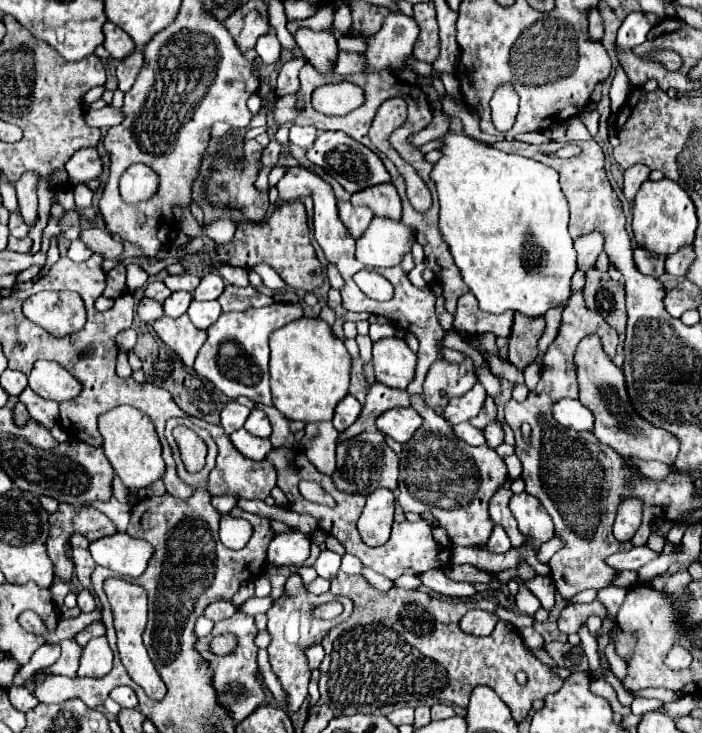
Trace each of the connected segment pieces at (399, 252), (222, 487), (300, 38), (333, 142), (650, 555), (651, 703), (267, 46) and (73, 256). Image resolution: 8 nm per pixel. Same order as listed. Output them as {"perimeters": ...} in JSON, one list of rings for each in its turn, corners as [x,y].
{"perimeters":[[[[375,217],[367,231],[355,241],[355,257],[373,269],[395,267],[401,263],[403,255],[411,251],[415,243],[413,229],[405,227],[401,221],[391,221],[387,217]]],[[[209,425],[209,433],[219,447],[219,455],[217,455],[215,469],[209,473],[209,479],[207,479],[207,491],[211,495],[233,495],[237,499],[265,499],[277,483],[275,467],[269,465],[267,461],[251,461],[243,457],[221,427]]],[[[299,27],[295,33],[295,41],[301,47],[305,59],[317,71],[333,71],[333,63],[337,59],[337,39],[331,31],[313,31],[307,27]]],[[[321,131],[313,147],[307,151],[307,159],[319,167],[323,167],[333,179],[341,183],[349,193],[357,193],[361,189],[379,185],[379,183],[389,183],[391,175],[387,173],[383,161],[365,145],[359,141],[351,139],[343,131]]],[[[633,547],[631,551],[619,551],[611,557],[607,557],[607,565],[615,567],[615,571],[637,571],[641,565],[653,561],[657,553],[653,553],[649,547]]],[[[637,697],[631,704],[631,711],[635,715],[642,715],[645,712],[657,711],[662,707],[663,703],[657,699],[646,699]]],[[[275,33],[261,35],[257,39],[255,49],[257,49],[257,53],[259,53],[259,57],[261,57],[261,61],[265,65],[275,65],[281,59],[281,43],[279,43],[279,39],[277,39]]],[[[71,243],[71,247],[69,247],[67,255],[69,255],[69,259],[71,259],[71,261],[81,263],[81,261],[87,261],[93,253],[91,253],[91,249],[87,249],[87,245],[85,245],[85,243]]]]}

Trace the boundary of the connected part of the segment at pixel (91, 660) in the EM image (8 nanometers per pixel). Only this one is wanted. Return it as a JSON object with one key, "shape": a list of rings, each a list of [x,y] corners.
{"shape":[[[103,635],[89,641],[87,647],[83,649],[79,677],[99,679],[99,677],[105,677],[111,671],[111,667],[113,667],[113,651],[107,643],[107,637]]]}

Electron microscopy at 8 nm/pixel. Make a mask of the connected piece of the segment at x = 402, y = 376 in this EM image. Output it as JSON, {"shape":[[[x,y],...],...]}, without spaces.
{"shape":[[[381,339],[373,345],[373,365],[379,383],[395,389],[407,389],[415,379],[417,353],[407,347],[405,339]]]}

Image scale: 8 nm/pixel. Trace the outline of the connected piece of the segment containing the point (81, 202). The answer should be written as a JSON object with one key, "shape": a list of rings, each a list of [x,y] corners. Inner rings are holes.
{"shape":[[[77,185],[77,187],[73,189],[73,193],[75,193],[75,205],[77,205],[77,209],[91,207],[93,193],[89,191],[89,187],[85,187],[85,185]]]}

